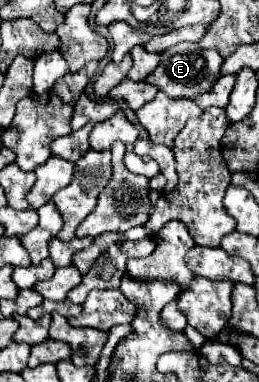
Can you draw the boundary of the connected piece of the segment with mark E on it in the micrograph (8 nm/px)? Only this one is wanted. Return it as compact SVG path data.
M178 43L160 53L160 65L146 77L146 83L156 85L172 99L178 99L178 97L194 99L196 95L212 89L212 85L220 77L222 61L224 59L216 51L202 49L198 43Z

